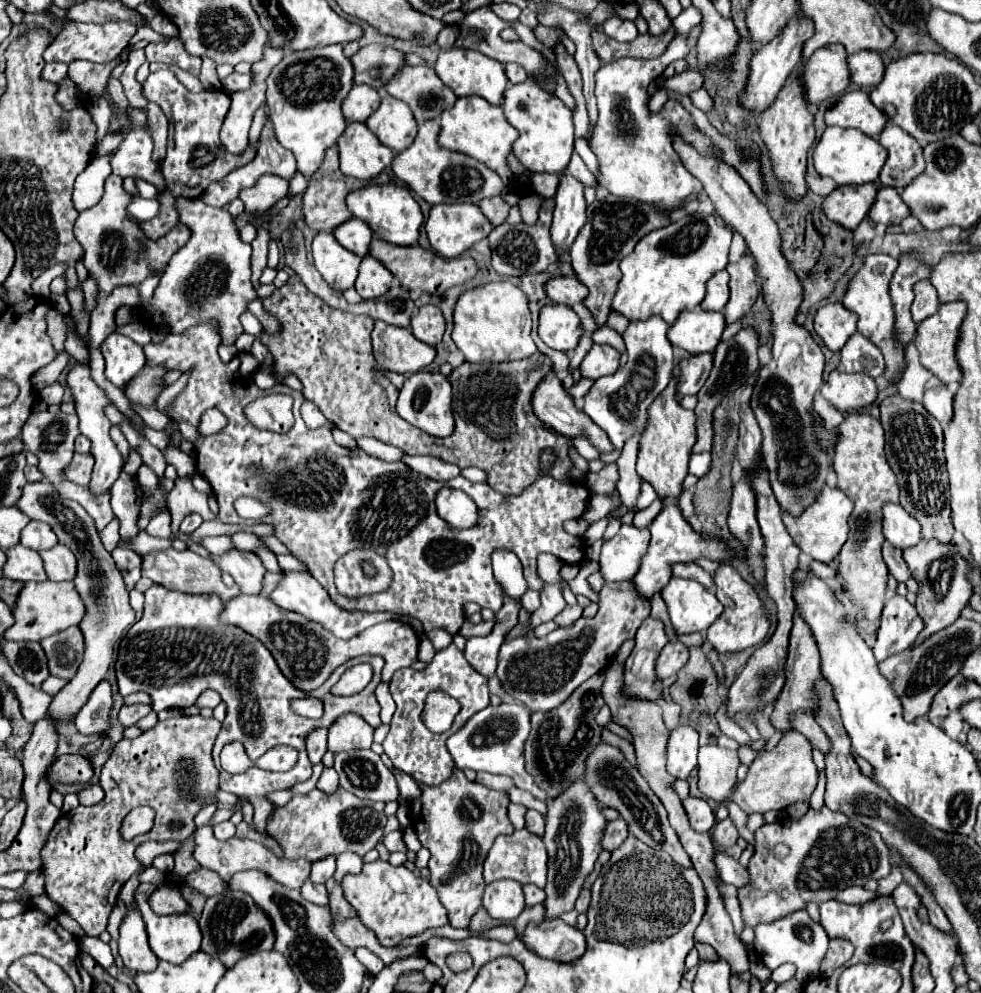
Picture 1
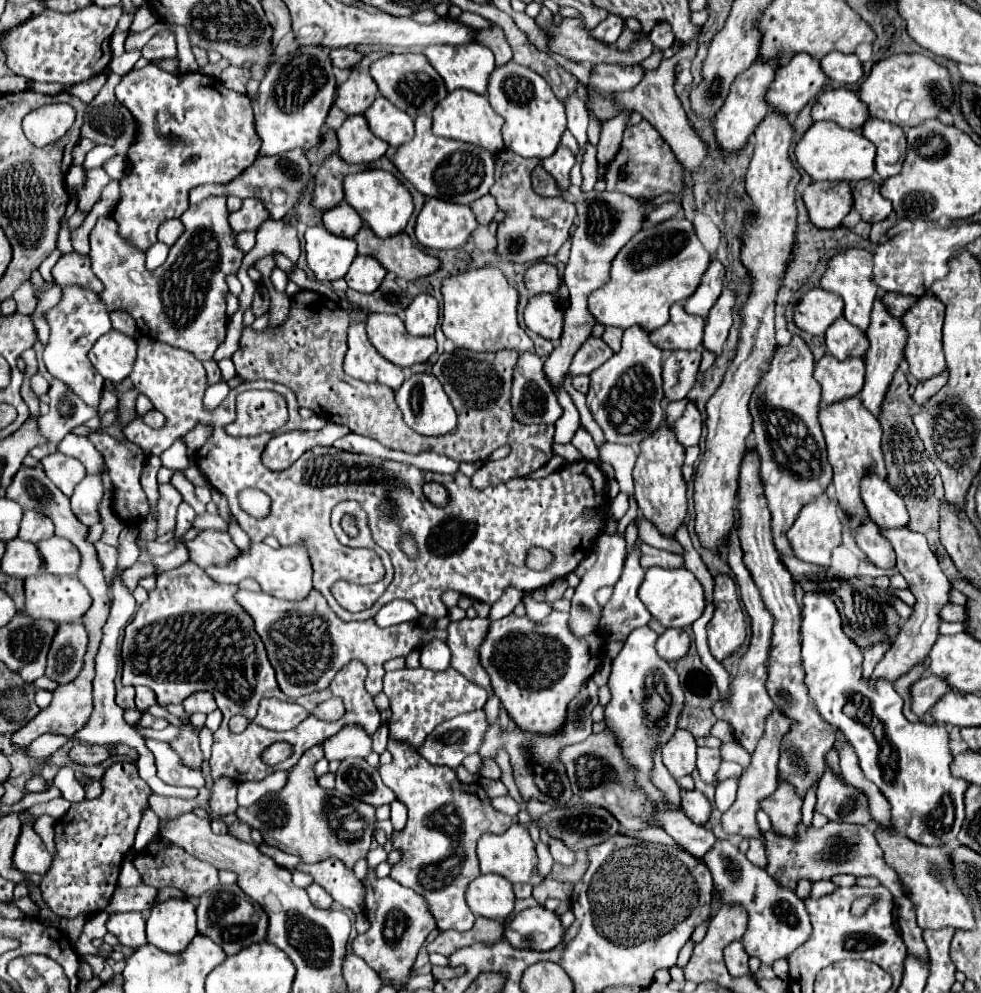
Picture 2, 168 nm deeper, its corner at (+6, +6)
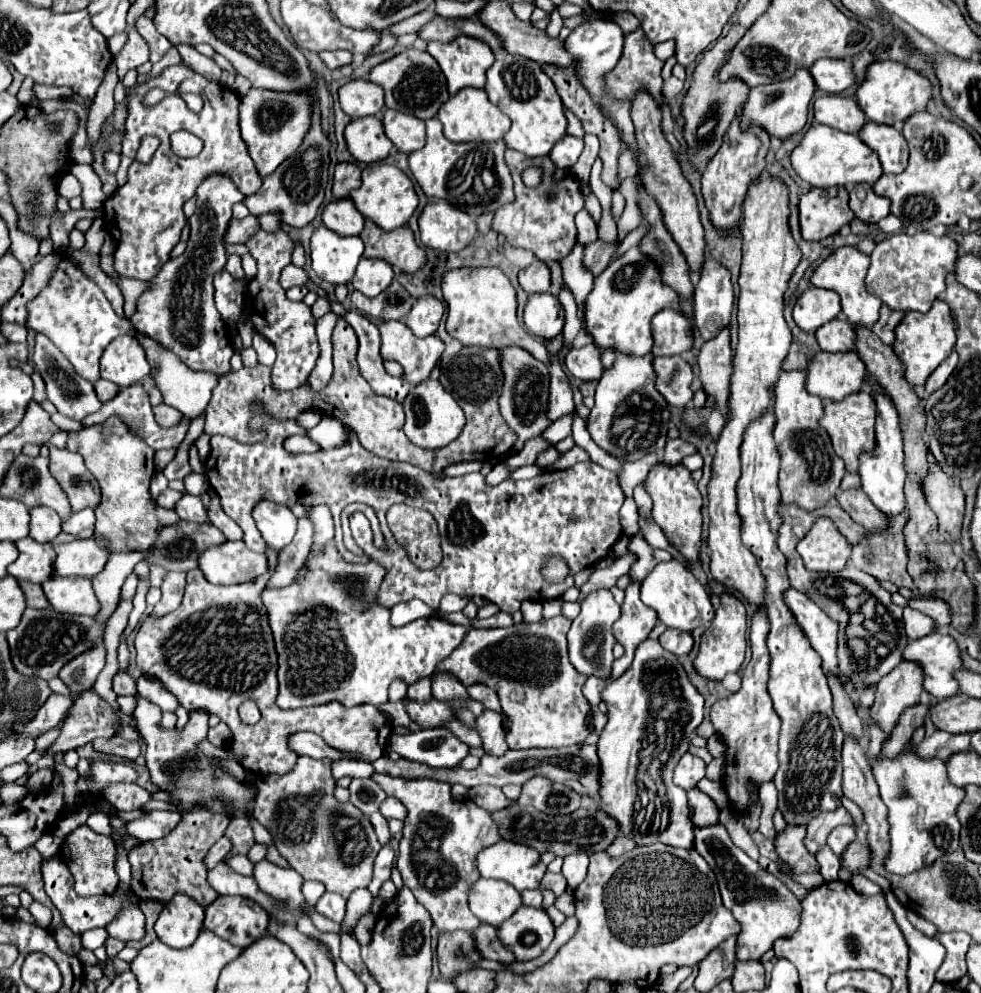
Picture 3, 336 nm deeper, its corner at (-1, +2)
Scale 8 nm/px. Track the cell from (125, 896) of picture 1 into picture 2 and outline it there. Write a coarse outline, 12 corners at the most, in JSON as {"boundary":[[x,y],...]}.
{"boundary":[[116,913],[106,923],[122,945],[146,943],[142,913]]}

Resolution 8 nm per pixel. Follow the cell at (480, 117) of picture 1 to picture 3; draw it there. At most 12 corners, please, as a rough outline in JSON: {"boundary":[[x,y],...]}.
{"boundary":[[461,89],[437,119],[453,143],[499,141],[511,121],[483,89]]}

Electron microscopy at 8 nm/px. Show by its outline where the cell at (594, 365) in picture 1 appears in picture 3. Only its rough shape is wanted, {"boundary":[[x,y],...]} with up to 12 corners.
{"boundary":[[591,343],[567,353],[567,369],[579,381],[603,375],[601,349]]}

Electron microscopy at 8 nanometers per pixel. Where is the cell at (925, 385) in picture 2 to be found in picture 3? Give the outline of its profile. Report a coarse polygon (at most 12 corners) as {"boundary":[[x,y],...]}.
{"boundary":[[957,353],[949,355],[925,383],[927,395],[947,383],[957,365]]}

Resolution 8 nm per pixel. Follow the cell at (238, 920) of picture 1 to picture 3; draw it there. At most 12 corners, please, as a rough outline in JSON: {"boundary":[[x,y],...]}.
{"boundary":[[221,895],[203,925],[245,949],[267,935],[269,913],[253,899]]}

